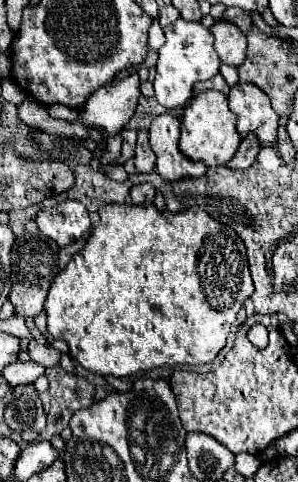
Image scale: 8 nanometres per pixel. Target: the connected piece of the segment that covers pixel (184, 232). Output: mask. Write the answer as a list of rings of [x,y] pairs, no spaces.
[[[106,204],[100,214],[100,224],[92,230],[90,238],[86,240],[84,248],[72,256],[68,266],[56,276],[52,282],[48,296],[46,296],[46,314],[48,314],[48,332],[56,340],[64,340],[70,346],[72,358],[76,358],[86,370],[102,374],[102,376],[116,376],[116,378],[126,378],[142,370],[152,370],[160,368],[166,364],[208,364],[216,358],[216,354],[224,348],[228,332],[232,322],[236,320],[238,310],[242,308],[244,300],[252,296],[254,286],[246,262],[246,248],[240,236],[226,224],[220,224],[212,220],[204,210],[200,208],[190,208],[184,212],[160,212],[154,204]]]

